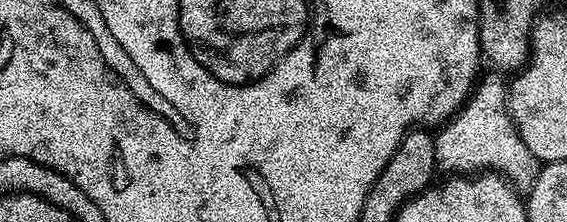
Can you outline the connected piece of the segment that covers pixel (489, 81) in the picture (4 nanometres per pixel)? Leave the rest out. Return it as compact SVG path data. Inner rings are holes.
M496 71L486 73L477 80L464 106L435 134L436 164L448 175L499 173L517 190L527 191L540 174L542 162L536 158L534 151L530 151L530 147L526 147L526 143L522 143L522 135L518 135L516 124L508 114L505 78Z

